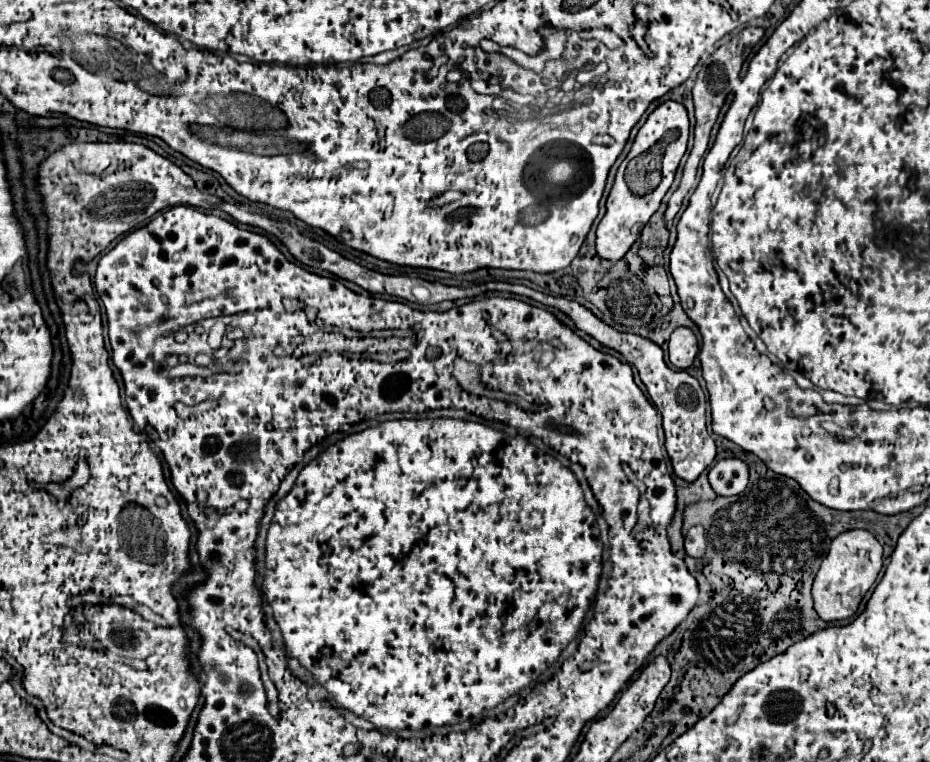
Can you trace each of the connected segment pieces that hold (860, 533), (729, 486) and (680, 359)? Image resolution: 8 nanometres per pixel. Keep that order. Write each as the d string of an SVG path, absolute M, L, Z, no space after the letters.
M848 530L834 538L828 556L824 558L812 588L814 608L824 622L846 620L856 614L862 596L872 588L882 568L882 546L866 530Z
M740 458L718 460L709 471L709 483L718 496L736 496L748 486L748 464Z
M676 328L670 338L668 346L670 362L676 370L686 370L692 366L696 354L698 354L698 340L690 328Z

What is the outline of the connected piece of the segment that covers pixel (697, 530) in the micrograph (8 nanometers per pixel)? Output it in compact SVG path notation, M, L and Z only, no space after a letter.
M692 526L686 534L686 554L692 558L704 556L706 550L706 538L704 538L704 528L702 526Z

